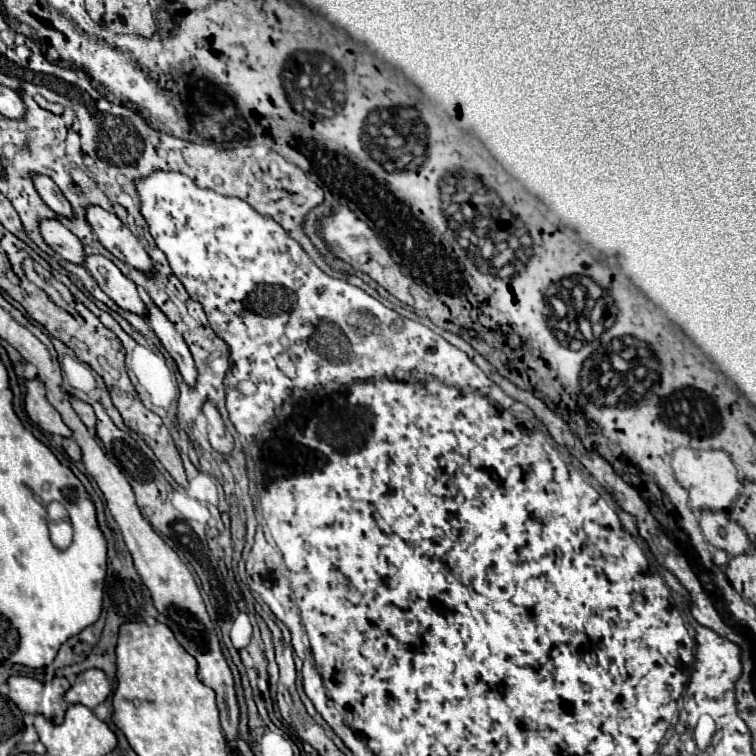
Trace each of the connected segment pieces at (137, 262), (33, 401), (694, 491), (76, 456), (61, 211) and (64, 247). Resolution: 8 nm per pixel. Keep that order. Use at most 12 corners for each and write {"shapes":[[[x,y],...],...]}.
{"shapes":[[[98,205],[86,209],[96,239],[120,261],[150,271],[132,231]],[[40,379],[26,383],[26,413],[44,431],[70,437]],[[680,447],[678,483],[698,511],[728,511],[740,493],[724,451]],[[62,439],[62,447],[74,463],[82,459],[74,439]],[[32,175],[34,189],[52,211],[72,215],[58,185],[46,175]],[[42,219],[40,235],[62,259],[86,255],[58,219]]]}

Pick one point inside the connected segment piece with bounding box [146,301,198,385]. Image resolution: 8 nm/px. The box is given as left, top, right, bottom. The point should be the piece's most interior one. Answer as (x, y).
(172, 340)

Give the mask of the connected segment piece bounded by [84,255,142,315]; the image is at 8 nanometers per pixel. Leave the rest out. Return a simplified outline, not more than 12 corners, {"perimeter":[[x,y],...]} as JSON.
{"perimeter":[[104,255],[84,267],[118,307],[142,315],[136,285]]}

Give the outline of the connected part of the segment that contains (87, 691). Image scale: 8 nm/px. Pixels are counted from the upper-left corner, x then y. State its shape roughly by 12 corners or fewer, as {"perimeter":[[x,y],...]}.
{"perimeter":[[88,669],[66,691],[70,705],[104,703],[112,685],[104,671]]}

